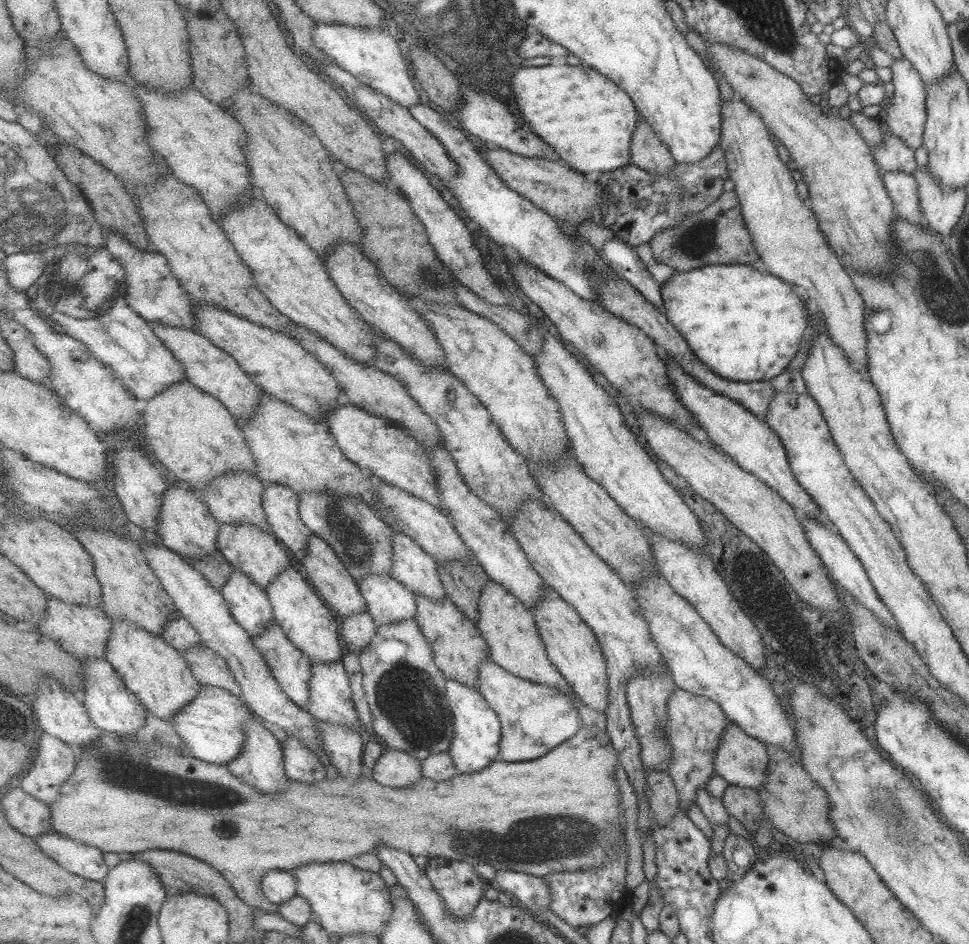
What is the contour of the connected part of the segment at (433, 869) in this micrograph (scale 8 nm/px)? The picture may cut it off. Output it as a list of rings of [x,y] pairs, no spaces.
[[[438,857],[430,860],[427,873],[455,918],[471,915],[486,896],[489,885],[468,861]]]

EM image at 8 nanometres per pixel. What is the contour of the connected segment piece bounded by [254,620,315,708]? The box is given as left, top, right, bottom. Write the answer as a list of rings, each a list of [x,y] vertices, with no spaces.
[[[278,620],[274,621],[270,628],[266,629],[264,634],[254,636],[256,646],[267,657],[268,662],[271,664],[276,678],[283,685],[283,689],[291,696],[292,700],[296,701],[301,707],[309,705],[312,698],[312,679],[315,675],[315,664],[303,649],[296,646],[295,641],[288,636],[284,628]]]

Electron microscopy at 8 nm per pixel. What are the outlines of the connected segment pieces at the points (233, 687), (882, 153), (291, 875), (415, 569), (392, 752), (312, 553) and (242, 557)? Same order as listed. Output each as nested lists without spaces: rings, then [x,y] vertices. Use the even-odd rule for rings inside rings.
[[[203,643],[201,646],[185,650],[184,654],[200,682],[205,685],[224,687],[236,696],[243,696],[242,683],[219,652]]]
[[[888,132],[886,140],[876,146],[873,150],[873,157],[876,164],[884,171],[898,171],[912,174],[917,168],[916,160],[914,159],[915,151],[908,148],[898,136],[894,136]]]
[[[298,869],[271,870],[263,880],[263,889],[269,900],[282,904],[299,894]]]
[[[402,531],[395,534],[395,562],[392,575],[417,595],[421,594],[436,601],[448,598],[436,557]]]
[[[389,748],[373,769],[373,776],[392,788],[410,788],[425,777],[424,764],[410,752]]]
[[[312,536],[312,543],[308,547],[306,559],[302,561],[307,568],[307,573],[320,594],[328,600],[328,604],[344,619],[350,619],[355,615],[368,613],[369,602],[364,596],[360,582],[355,579],[351,569],[340,559],[336,549],[324,540],[322,536]]]
[[[222,525],[219,549],[227,557],[235,568],[246,572],[251,579],[262,588],[271,588],[275,580],[278,580],[292,566],[292,556],[288,552],[288,546],[276,540],[271,532],[256,527],[256,525]]]

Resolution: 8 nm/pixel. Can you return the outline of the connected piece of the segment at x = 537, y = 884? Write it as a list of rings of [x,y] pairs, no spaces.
[[[510,870],[497,871],[495,885],[507,894],[515,894],[519,904],[539,917],[545,916],[541,910],[553,908],[553,888],[548,879],[527,872]]]

